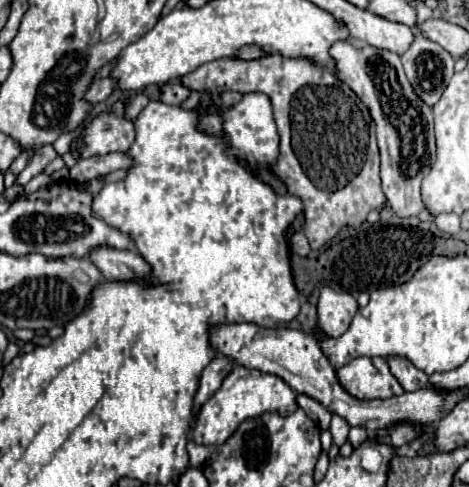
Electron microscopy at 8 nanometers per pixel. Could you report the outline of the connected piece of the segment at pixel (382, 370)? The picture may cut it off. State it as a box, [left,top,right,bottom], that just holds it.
[336,357,404,399]

